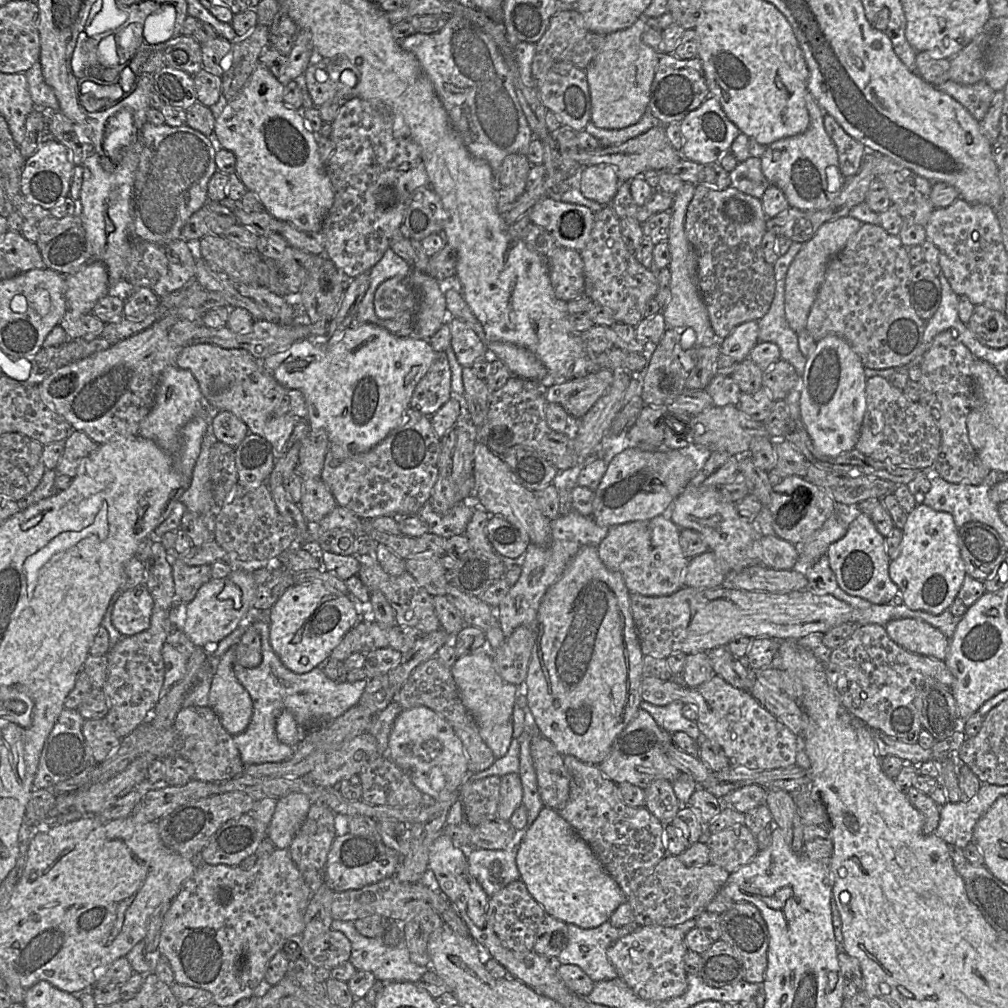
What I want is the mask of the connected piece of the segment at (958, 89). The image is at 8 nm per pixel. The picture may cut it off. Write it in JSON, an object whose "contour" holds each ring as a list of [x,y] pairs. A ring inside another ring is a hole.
{"contour":[[[949,79],[936,87],[963,105],[979,122],[985,117],[995,95],[995,91],[984,80],[962,85]]]}

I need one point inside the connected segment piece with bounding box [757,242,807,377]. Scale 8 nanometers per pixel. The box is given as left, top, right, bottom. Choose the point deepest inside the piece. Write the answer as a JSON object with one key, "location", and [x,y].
{"location":[773,327]}

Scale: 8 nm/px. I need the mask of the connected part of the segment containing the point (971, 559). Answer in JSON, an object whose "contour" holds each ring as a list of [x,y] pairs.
{"contour":[[[968,522],[958,529],[958,534],[966,574],[980,581],[990,578],[1007,552],[998,532],[984,523]]]}

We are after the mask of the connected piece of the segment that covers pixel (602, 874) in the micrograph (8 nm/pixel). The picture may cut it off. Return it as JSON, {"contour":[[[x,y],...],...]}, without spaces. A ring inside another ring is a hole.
{"contour":[[[544,807],[526,830],[516,855],[520,879],[547,915],[581,928],[596,928],[609,921],[612,913],[626,900],[617,882],[606,872],[591,847],[555,809]]]}

